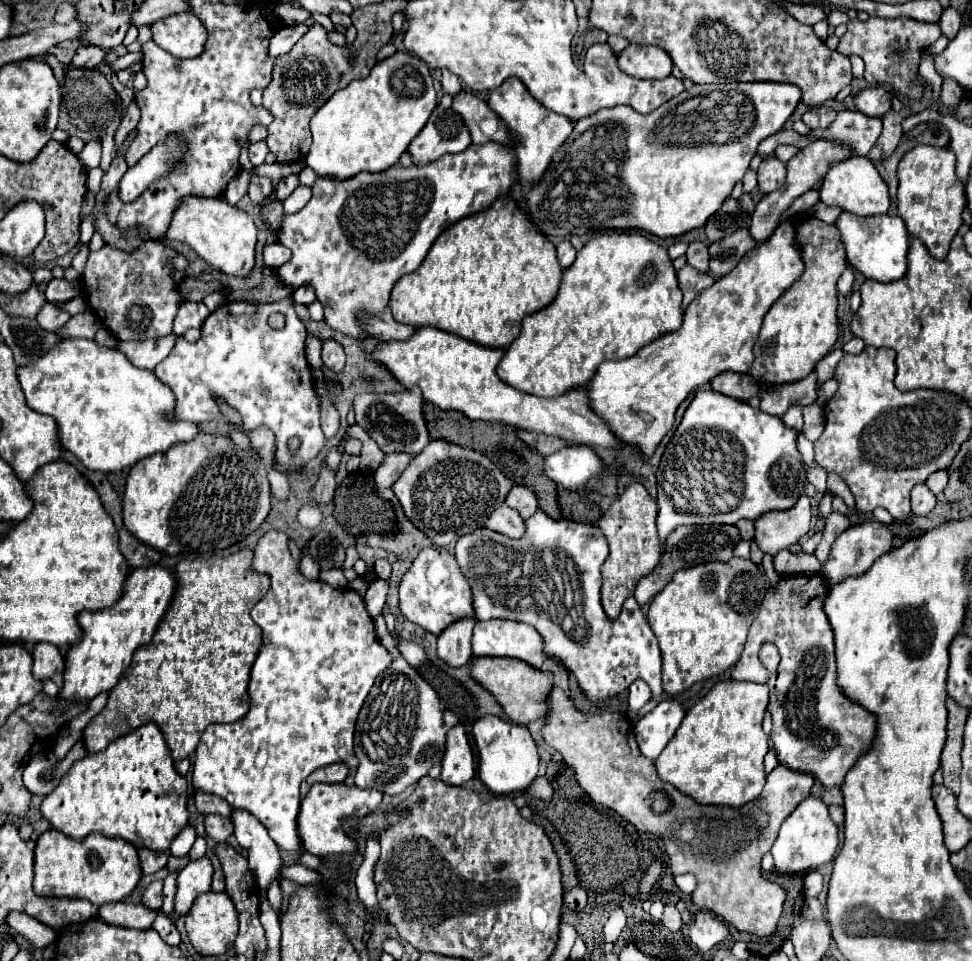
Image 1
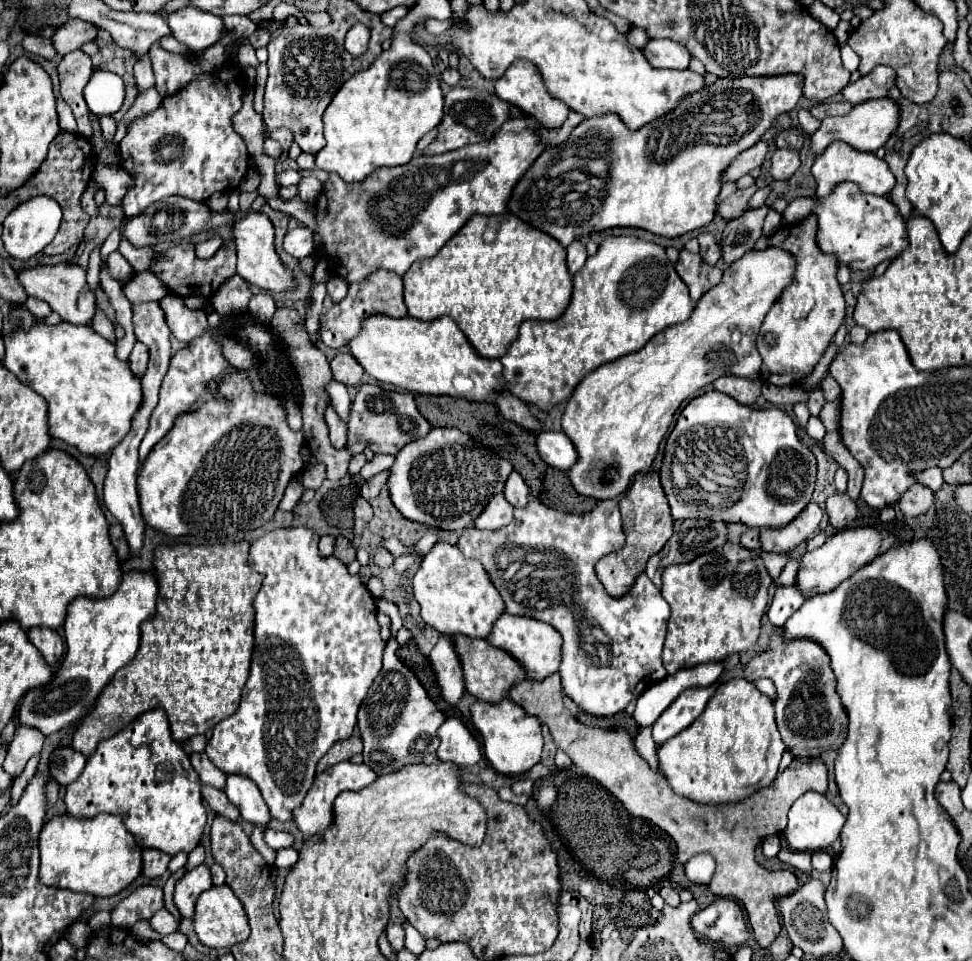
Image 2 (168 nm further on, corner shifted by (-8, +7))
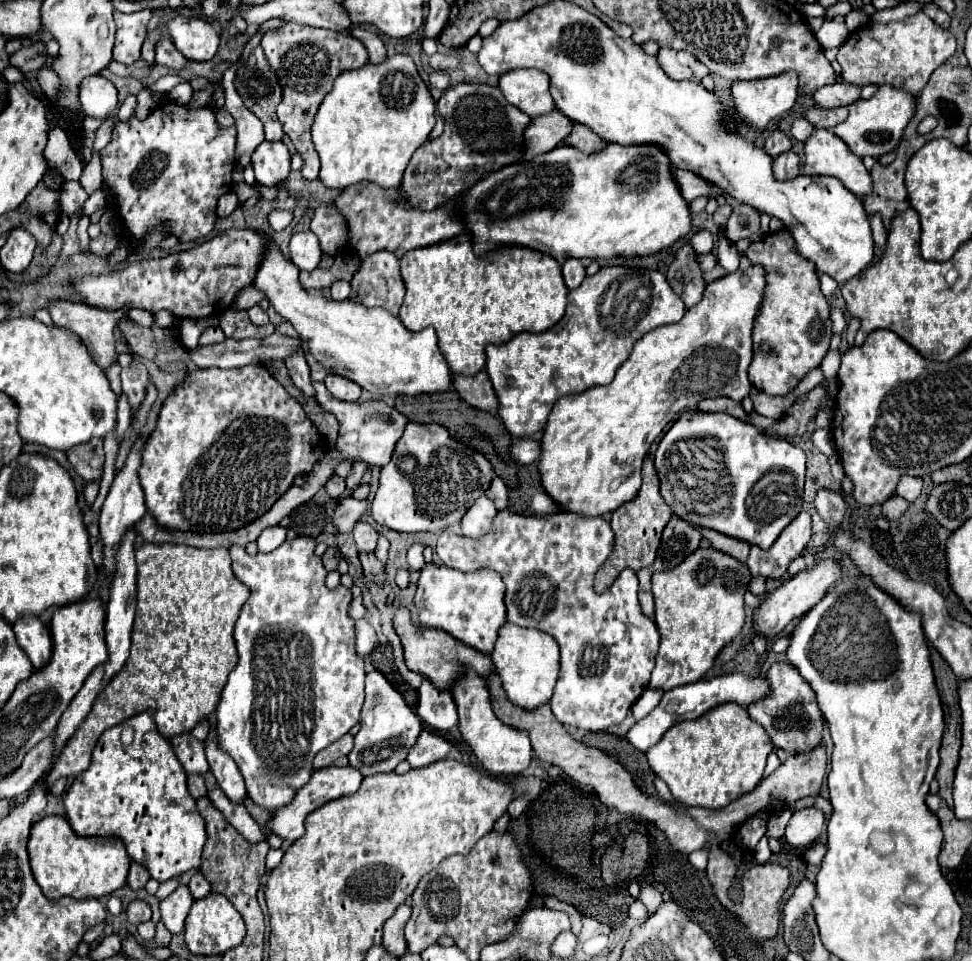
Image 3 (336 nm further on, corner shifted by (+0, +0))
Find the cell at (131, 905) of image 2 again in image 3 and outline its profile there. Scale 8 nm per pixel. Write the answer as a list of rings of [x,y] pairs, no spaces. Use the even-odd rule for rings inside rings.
[[[142,900],[130,902],[130,906],[128,906],[128,922],[142,924],[142,922],[150,920],[150,916],[152,916],[152,912],[150,912],[150,906],[146,902],[142,902]]]

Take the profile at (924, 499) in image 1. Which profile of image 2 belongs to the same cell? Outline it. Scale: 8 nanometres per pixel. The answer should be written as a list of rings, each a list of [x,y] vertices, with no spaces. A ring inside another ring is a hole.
[[[914,483],[900,499],[900,509],[906,517],[916,517],[926,513],[934,505],[934,493],[920,483]]]

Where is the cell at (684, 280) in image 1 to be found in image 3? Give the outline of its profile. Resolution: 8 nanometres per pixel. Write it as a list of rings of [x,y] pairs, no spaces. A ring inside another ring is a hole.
[[[688,242],[676,252],[676,260],[672,260],[666,278],[686,308],[694,306],[702,298],[706,282],[696,262],[696,252]]]

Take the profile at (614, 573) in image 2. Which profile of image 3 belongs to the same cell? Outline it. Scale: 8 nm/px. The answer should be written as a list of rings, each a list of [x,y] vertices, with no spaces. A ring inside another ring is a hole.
[[[648,454],[644,458],[644,466],[642,466],[640,494],[632,502],[628,502],[628,504],[620,506],[618,510],[612,512],[610,526],[612,526],[612,532],[614,532],[614,548],[612,548],[612,554],[608,556],[608,560],[600,566],[600,570],[594,576],[594,590],[596,592],[608,590],[612,586],[612,582],[616,580],[616,576],[624,568],[640,570],[640,568],[652,564],[654,558],[656,558],[656,550],[658,550],[658,544],[660,544],[662,530],[664,530],[664,526],[668,524],[670,518],[672,518],[672,510],[670,510],[670,506],[666,506],[666,500],[660,494],[660,480],[658,480],[658,474],[656,474],[656,468],[654,468],[654,460]]]

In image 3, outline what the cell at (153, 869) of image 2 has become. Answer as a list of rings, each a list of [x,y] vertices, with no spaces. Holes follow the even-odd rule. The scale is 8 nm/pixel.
[[[132,862],[130,872],[128,872],[128,886],[130,886],[132,890],[140,890],[140,888],[144,888],[144,886],[146,886],[146,882],[148,882],[148,880],[150,880],[148,870],[146,870],[142,864]]]

